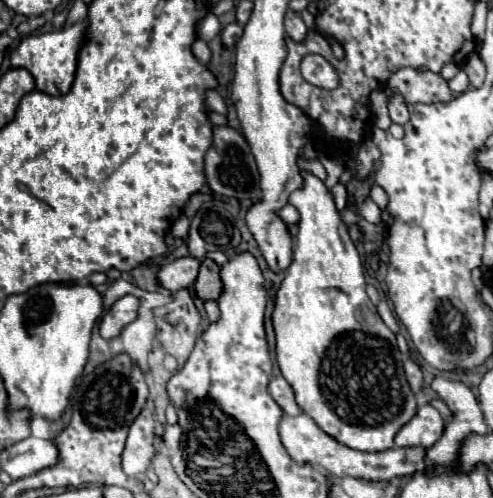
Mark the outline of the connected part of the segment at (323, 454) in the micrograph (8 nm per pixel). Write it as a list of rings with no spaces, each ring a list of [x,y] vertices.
[[[300,413],[298,417],[282,417],[280,421],[280,437],[282,445],[286,447],[288,455],[298,461],[298,463],[310,463],[326,469],[330,475],[336,477],[356,477],[356,479],[366,479],[366,481],[390,481],[394,477],[412,477],[414,473],[424,473],[426,471],[426,449],[422,447],[394,447],[388,451],[380,453],[364,453],[350,449],[342,443],[338,443],[334,437],[324,433],[312,417],[306,413]]]

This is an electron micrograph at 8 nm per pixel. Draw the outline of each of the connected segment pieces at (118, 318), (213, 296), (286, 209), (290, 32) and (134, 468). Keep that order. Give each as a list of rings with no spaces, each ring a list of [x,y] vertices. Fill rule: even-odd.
[[[126,295],[126,297],[118,299],[112,305],[112,309],[102,317],[100,335],[104,339],[118,337],[120,331],[138,317],[138,305],[140,305],[140,301],[134,295]]]
[[[204,259],[198,279],[194,283],[194,291],[202,301],[218,301],[222,293],[222,281],[220,281],[220,267],[212,259]]]
[[[287,204],[280,211],[278,211],[278,215],[280,215],[283,221],[287,224],[296,224],[299,221],[298,211],[290,204]]]
[[[288,9],[288,13],[286,13],[284,27],[286,27],[286,35],[296,43],[302,43],[306,39],[306,35],[308,35],[308,27],[304,25],[302,17],[298,13],[294,13],[292,9]]]
[[[144,409],[136,421],[130,425],[130,433],[126,439],[126,449],[122,453],[122,469],[126,475],[146,473],[152,465],[156,447],[154,447],[154,413]]]

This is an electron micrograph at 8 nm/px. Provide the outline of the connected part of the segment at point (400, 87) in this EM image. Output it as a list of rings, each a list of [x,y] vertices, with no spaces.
[[[402,67],[390,77],[386,93],[390,91],[402,93],[406,103],[436,103],[436,101],[450,101],[454,97],[444,77],[428,69],[412,69],[412,67]]]

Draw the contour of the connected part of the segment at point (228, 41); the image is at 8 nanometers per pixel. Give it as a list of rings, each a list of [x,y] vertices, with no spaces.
[[[226,25],[226,27],[222,29],[222,45],[224,45],[226,49],[234,47],[234,45],[236,45],[236,39],[240,37],[240,33],[242,33],[242,27],[240,27],[240,25]]]

